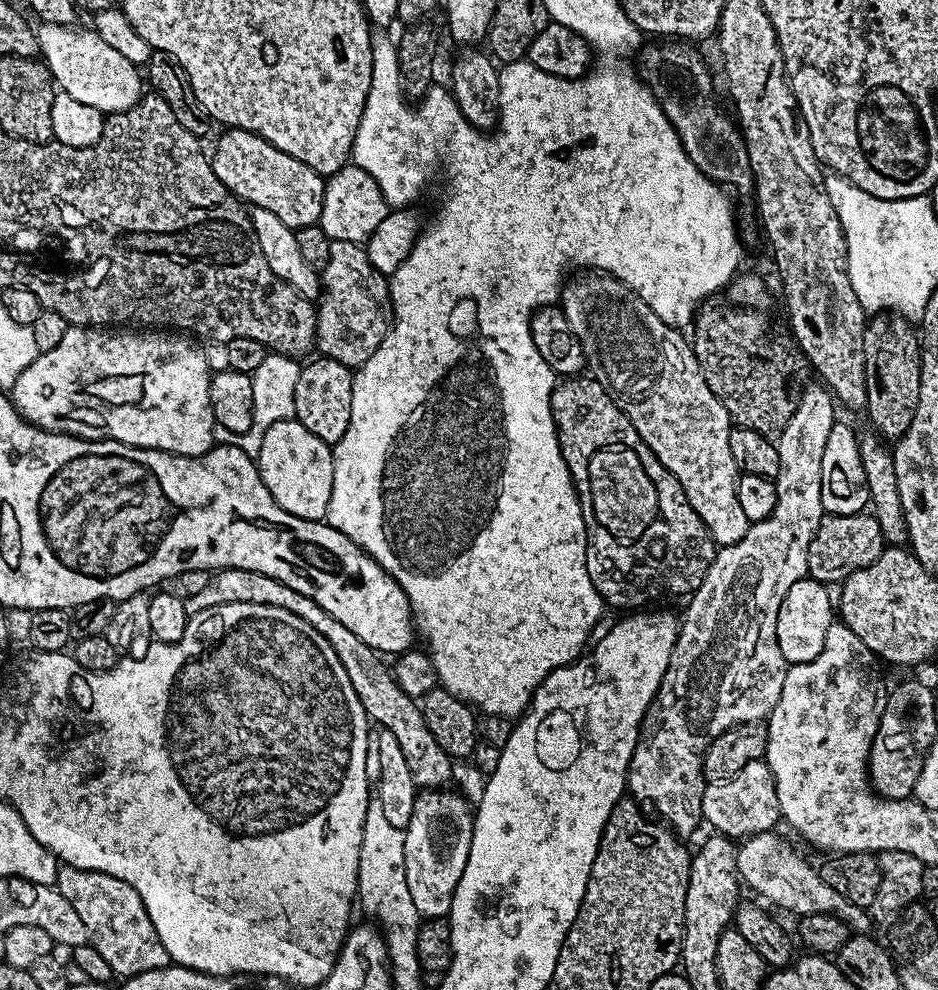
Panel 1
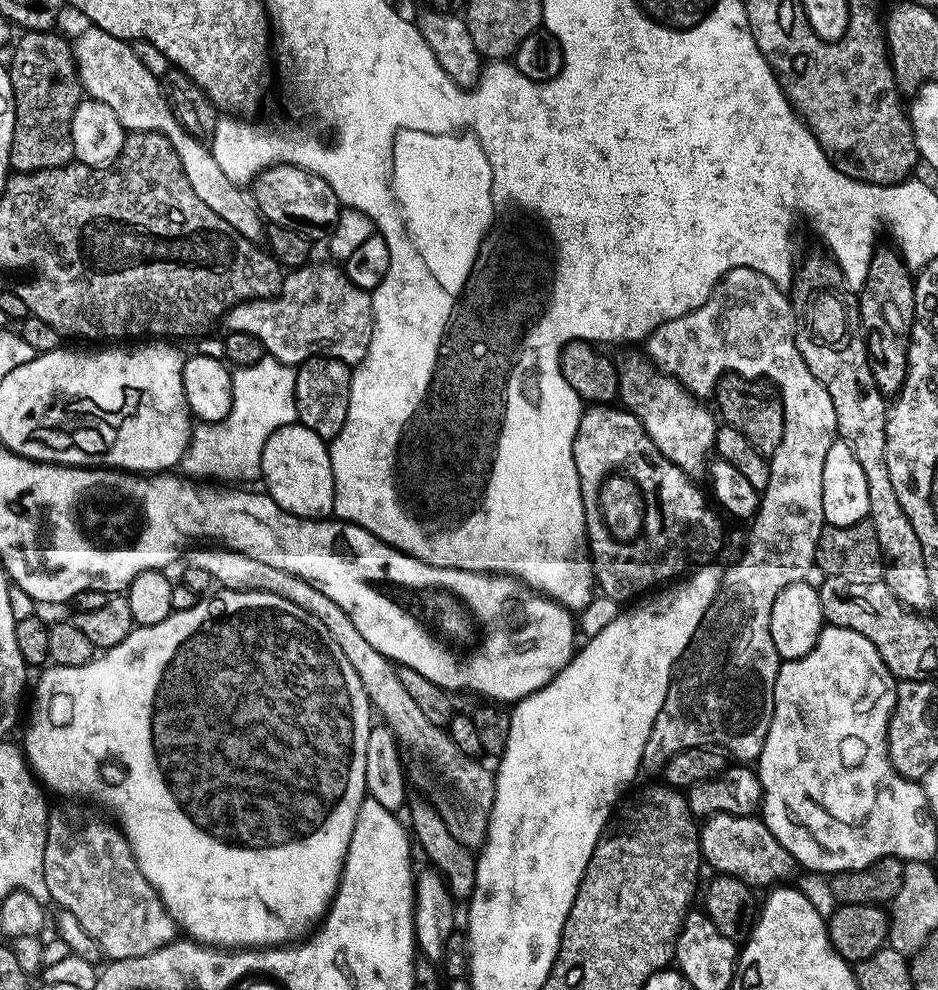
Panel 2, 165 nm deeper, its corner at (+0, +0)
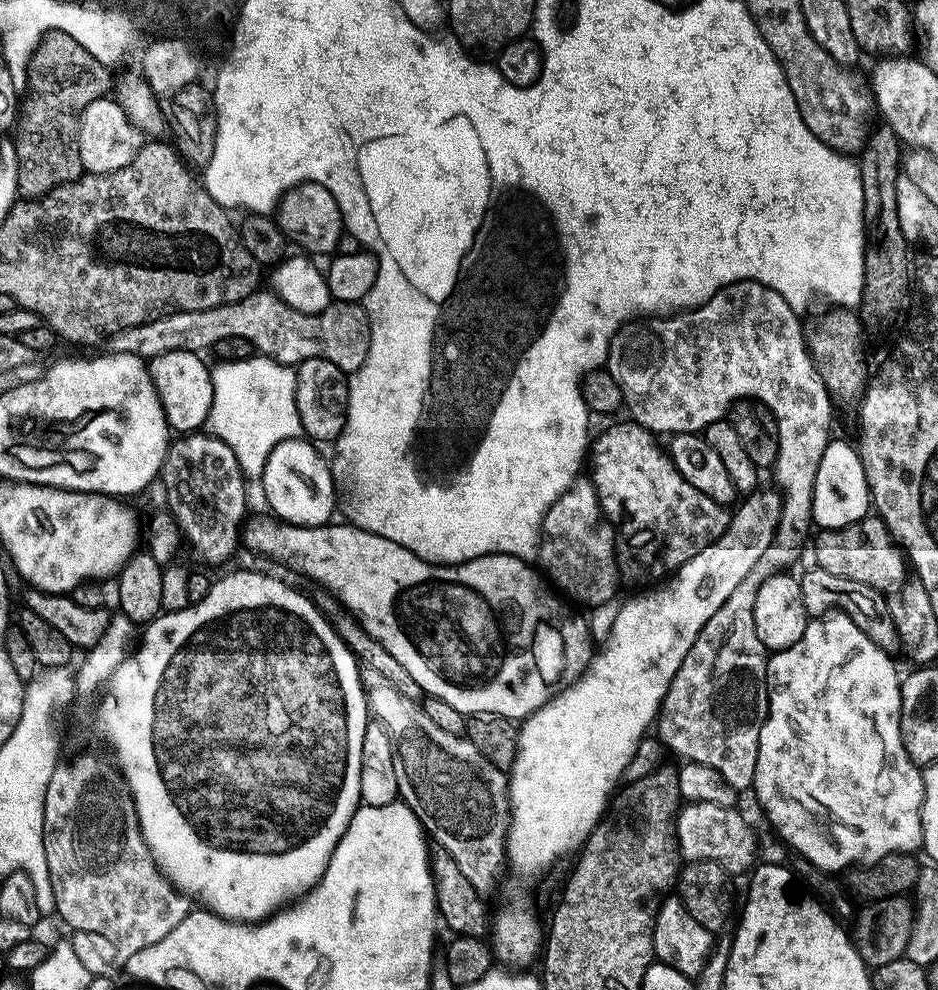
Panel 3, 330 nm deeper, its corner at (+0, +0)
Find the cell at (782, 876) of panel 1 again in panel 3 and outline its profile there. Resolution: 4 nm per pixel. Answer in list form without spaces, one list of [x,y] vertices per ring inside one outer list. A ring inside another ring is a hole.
[[[710,802],[685,803],[674,820],[679,855],[688,862],[713,860],[721,864],[729,874],[747,873],[753,867],[752,859],[756,856],[756,840],[752,837],[747,822],[736,811],[735,807],[723,808]]]

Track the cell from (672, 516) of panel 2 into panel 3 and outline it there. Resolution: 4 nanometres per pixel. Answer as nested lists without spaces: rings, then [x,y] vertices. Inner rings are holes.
[[[636,423],[612,424],[597,440],[595,437],[590,452],[590,479],[596,487],[600,511],[607,519],[608,516],[612,519],[610,524],[616,535],[616,567],[627,583],[629,580],[632,584],[643,586],[663,581],[683,564],[690,562],[694,554],[706,550],[706,546],[713,544],[727,530],[730,519],[729,509],[725,505],[694,490],[694,486],[690,486],[690,482],[678,474],[661,445],[660,448],[656,445],[656,440],[653,433]]]

